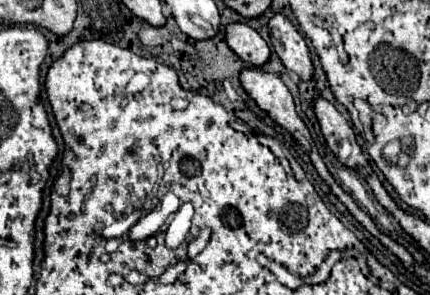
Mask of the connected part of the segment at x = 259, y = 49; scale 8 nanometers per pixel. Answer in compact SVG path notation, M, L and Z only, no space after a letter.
M229 23L225 27L225 41L247 65L261 67L269 61L269 45L253 27L245 23Z

